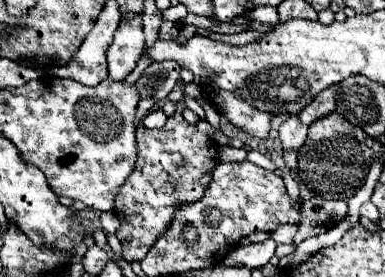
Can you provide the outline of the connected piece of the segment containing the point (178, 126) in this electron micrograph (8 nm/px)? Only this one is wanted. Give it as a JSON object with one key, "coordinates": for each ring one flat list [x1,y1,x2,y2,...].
{"coordinates":[[183,97,177,103,175,115,169,117,161,129,147,129,143,125,137,127,137,163,133,173,119,189,113,209,121,219,117,237,123,245,125,261,141,261,149,253,153,239,163,235,163,231,169,227,173,209,179,203,203,197,205,185,201,185,199,177,215,167,217,145,209,141,207,135,197,131,197,127,183,121,181,107,185,107]]}

